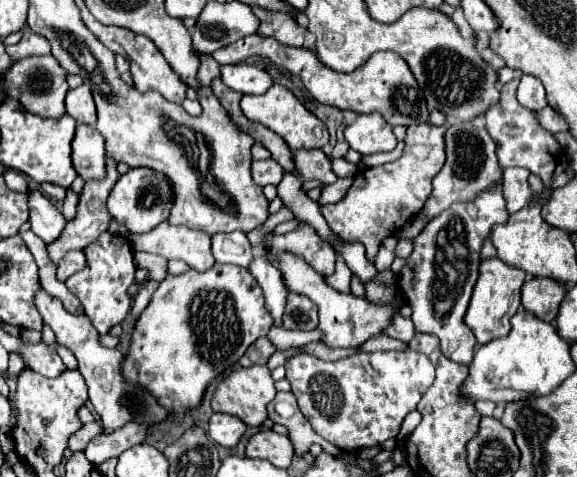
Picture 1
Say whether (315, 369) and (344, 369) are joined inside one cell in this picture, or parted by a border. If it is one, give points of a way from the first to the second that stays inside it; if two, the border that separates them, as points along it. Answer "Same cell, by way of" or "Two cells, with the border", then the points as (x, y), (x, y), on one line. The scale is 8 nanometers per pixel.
Same cell, by way of (329, 369)

